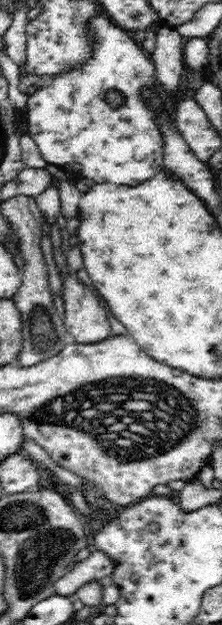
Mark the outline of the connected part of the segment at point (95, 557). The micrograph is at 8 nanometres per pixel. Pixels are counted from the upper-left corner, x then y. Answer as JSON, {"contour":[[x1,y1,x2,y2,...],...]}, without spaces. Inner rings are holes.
{"contour":[[100,550,93,551,85,560,73,563,69,570,55,582,55,592,61,596,74,596,75,592,95,580,109,576,115,570,116,562]]}

